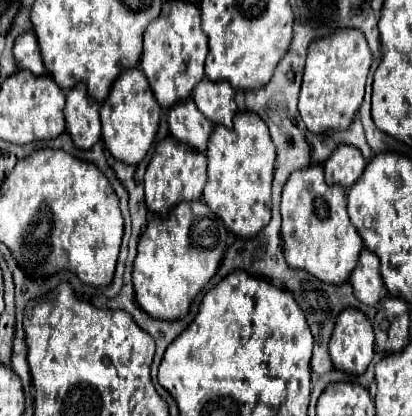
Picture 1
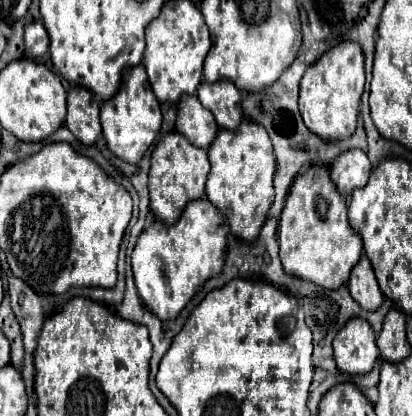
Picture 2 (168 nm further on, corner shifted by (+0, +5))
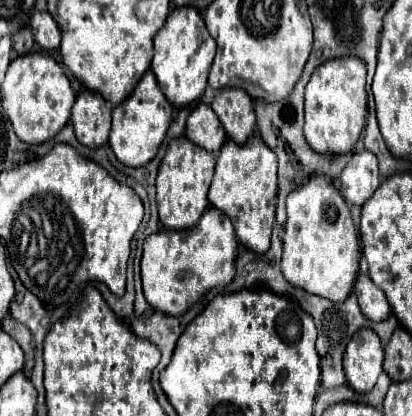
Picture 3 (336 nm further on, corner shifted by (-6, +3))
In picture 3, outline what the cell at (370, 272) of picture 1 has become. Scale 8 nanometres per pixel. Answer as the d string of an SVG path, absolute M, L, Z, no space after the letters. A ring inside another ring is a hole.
M360 274L354 284L354 294L358 296L360 310L372 322L382 322L390 316L390 306L386 294L370 280L368 274Z

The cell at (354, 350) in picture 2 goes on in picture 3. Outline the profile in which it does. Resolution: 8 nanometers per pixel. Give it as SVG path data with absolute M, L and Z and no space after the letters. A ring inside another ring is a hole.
M358 330L346 346L344 354L344 372L348 378L348 386L356 392L370 392L376 386L376 380L382 372L384 348L380 338L370 330Z

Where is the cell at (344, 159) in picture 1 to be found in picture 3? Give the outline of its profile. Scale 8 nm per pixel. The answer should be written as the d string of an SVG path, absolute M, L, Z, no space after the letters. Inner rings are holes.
M360 148L352 154L350 162L342 170L342 196L352 206L362 206L374 190L380 186L378 160L372 152Z

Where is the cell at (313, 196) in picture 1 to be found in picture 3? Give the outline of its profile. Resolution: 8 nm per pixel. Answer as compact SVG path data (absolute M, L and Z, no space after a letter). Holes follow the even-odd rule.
M314 176L290 194L286 200L286 210L288 220L284 226L282 254L284 278L310 294L322 296L330 302L344 302L352 292L362 258L358 228L346 200L334 188L332 180Z

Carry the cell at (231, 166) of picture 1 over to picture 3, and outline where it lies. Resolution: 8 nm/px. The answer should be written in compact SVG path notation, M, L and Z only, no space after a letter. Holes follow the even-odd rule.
M252 136L246 146L238 146L236 142L226 140L218 154L216 174L208 192L210 204L232 220L238 240L256 254L264 254L270 248L278 190L276 164L276 154L260 140L260 136Z

